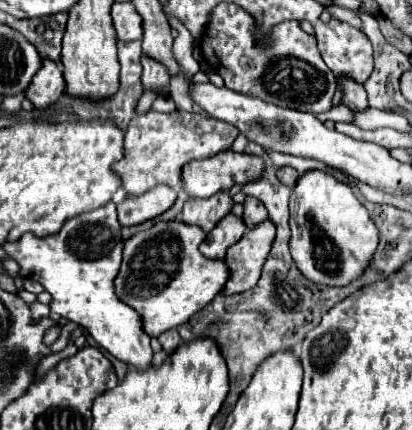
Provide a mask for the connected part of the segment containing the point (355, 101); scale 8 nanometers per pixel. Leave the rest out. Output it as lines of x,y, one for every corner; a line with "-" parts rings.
342,78
340,86
344,90
344,104
346,106
350,106
356,112
364,112
364,110
370,108
368,100
366,100
366,90
360,84
356,84
356,82
348,80
348,78

